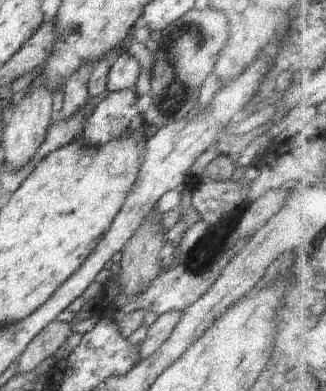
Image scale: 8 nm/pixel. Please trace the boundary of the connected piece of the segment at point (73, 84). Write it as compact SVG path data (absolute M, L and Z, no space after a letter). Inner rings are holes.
M88 62L82 64L74 76L68 78L68 82L63 86L64 98L60 111L54 113L53 121L68 120L74 114L78 114L84 108L84 104L89 100L89 90L87 87L88 81L92 76L95 63Z

